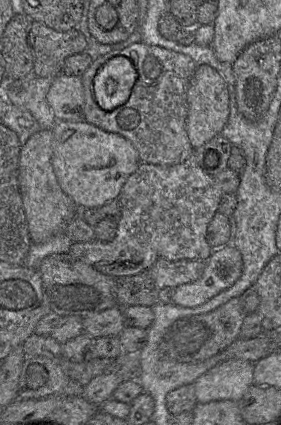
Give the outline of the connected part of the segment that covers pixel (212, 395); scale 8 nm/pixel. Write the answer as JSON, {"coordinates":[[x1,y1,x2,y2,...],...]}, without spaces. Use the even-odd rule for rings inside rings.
{"coordinates":[[228,359,198,377,194,384,198,403,239,401,253,384,254,364,245,360]]}

